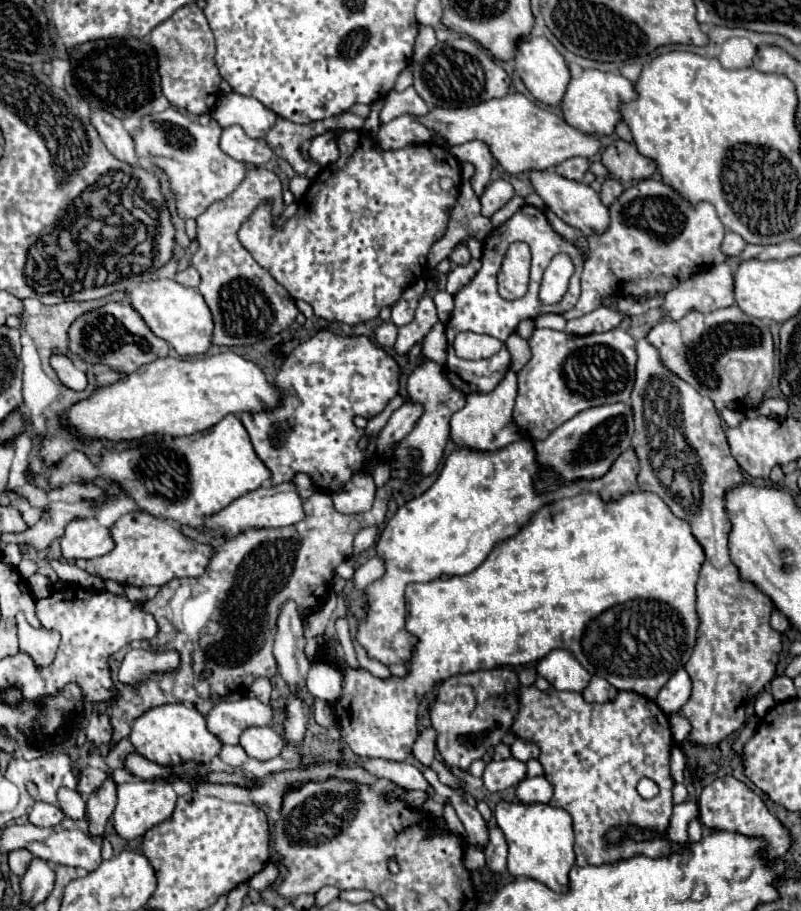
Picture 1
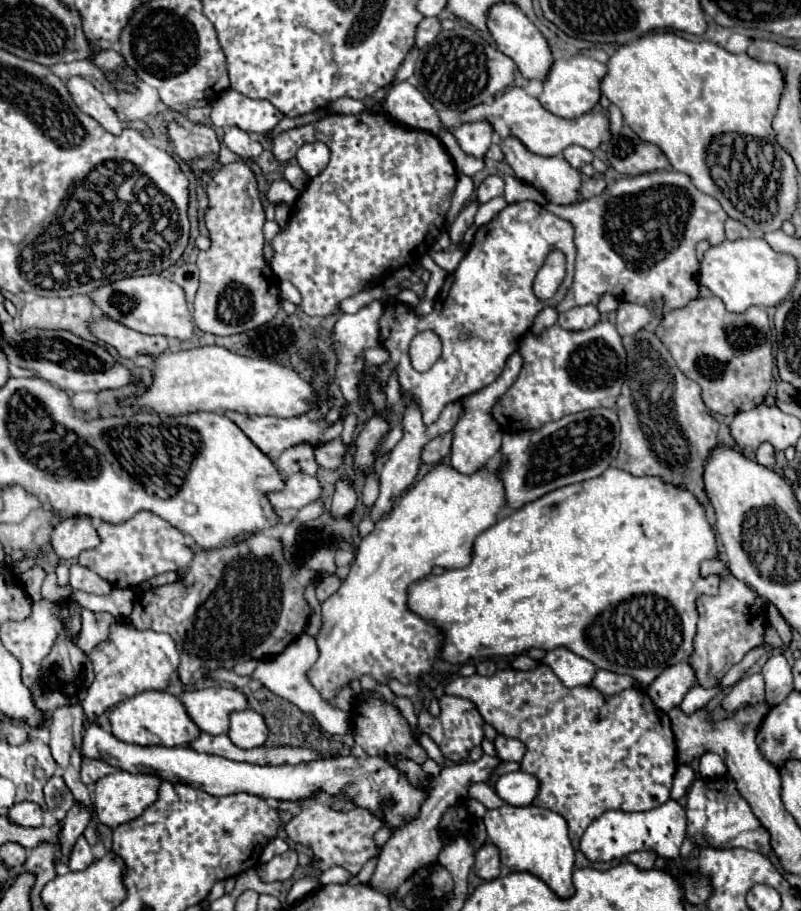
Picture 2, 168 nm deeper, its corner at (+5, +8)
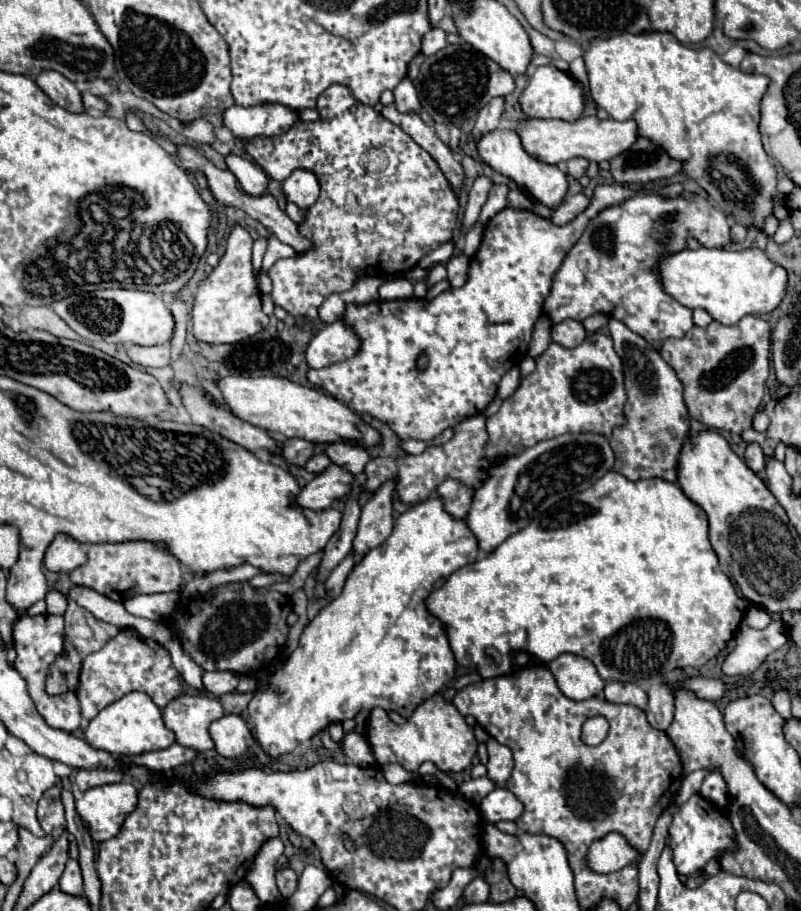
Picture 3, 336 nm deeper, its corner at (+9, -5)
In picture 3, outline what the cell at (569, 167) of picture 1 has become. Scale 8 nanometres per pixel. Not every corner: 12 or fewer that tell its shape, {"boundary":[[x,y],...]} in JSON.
{"boundary":[[586,159],[566,161],[568,175],[580,179],[586,175],[588,161]]}

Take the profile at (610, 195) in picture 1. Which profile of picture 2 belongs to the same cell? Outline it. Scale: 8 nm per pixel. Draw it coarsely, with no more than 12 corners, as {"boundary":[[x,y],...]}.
{"boundary":[[602,178],[582,182],[580,200],[602,194],[606,182]]}

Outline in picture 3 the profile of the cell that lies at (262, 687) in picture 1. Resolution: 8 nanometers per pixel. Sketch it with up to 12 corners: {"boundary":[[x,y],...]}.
{"boundary":[[204,673],[204,687],[214,695],[236,691],[240,675]]}

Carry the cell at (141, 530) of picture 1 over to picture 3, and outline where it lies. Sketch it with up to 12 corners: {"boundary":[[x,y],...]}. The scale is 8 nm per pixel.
{"boundary":[[92,543],[70,573],[114,601],[180,591],[164,543]]}

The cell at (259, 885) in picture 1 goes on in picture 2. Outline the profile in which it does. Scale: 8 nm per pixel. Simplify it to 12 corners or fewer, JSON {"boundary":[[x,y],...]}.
{"boundary":[[294,850],[274,856],[258,874],[264,882],[288,880],[298,866]]}

